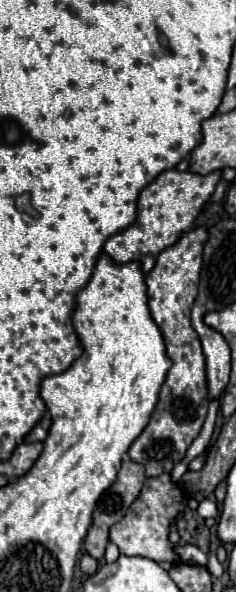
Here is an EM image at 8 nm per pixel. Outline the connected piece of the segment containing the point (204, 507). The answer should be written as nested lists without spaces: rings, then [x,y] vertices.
[[[203,499],[203,501],[199,503],[199,507],[197,507],[197,513],[199,513],[203,519],[207,519],[207,517],[217,517],[217,503],[213,503],[213,501],[209,501],[209,499]]]

